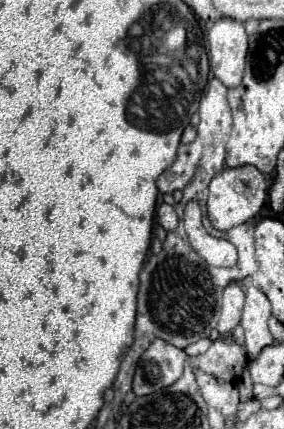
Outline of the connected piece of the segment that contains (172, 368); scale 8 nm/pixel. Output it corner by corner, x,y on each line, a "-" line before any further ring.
160,338
154,340
136,366
134,392
138,396
144,396
174,384
182,376
184,362
186,362
184,350
168,342
162,342

